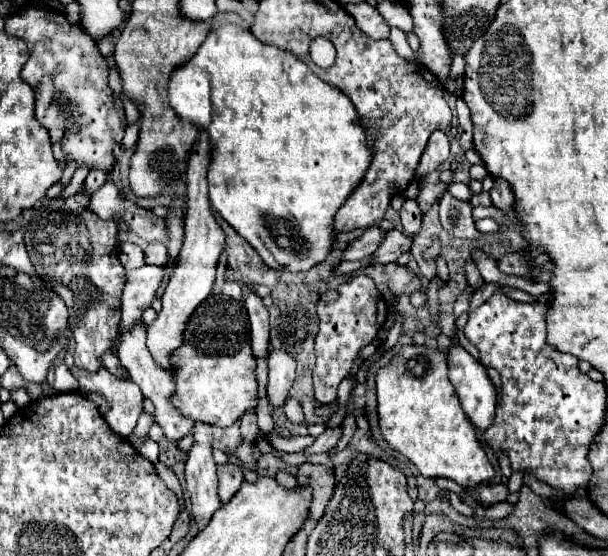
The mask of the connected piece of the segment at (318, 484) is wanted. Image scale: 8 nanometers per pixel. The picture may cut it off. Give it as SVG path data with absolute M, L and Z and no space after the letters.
M305 462L299 466L297 486L311 488L311 492L313 492L309 516L307 516L309 522L317 522L323 516L325 506L333 494L333 484L335 484L335 478L329 468L321 466L321 464L311 464L311 462Z

